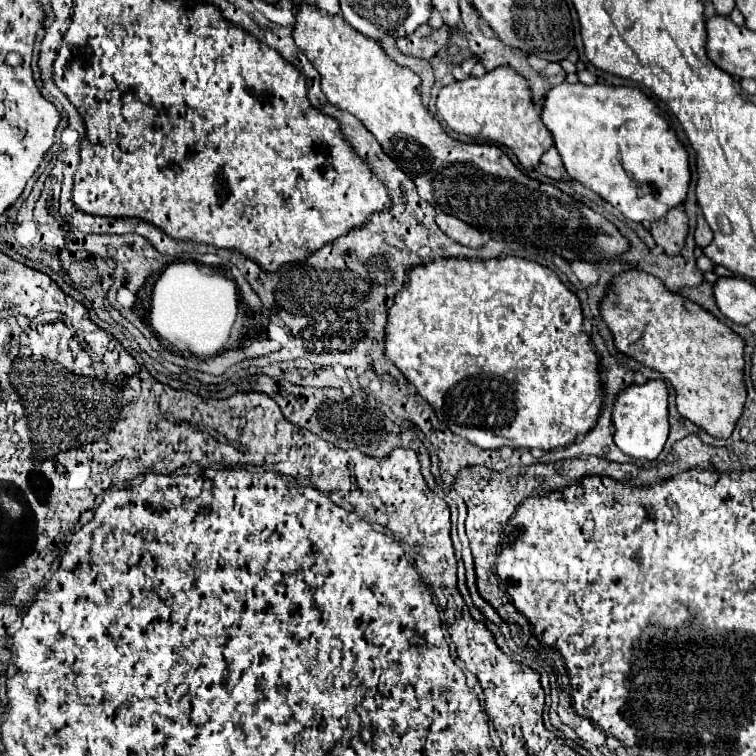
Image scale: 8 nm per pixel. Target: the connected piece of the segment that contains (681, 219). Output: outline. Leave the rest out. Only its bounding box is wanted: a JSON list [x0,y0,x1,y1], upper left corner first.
[650,208,688,256]

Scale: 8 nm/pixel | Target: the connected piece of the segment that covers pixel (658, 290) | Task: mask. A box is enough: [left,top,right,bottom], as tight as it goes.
[600,270,746,440]

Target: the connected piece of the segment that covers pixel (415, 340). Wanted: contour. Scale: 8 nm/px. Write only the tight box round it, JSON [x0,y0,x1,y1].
[386,256,600,450]

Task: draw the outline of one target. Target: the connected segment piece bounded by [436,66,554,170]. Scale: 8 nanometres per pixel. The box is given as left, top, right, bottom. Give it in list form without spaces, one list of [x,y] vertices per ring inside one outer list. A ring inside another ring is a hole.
[[[498,66],[484,76],[468,76],[446,84],[436,100],[436,108],[444,122],[458,134],[474,136],[474,140],[500,142],[508,146],[524,168],[540,164],[540,156],[554,144],[550,130],[542,124],[528,90],[528,80],[514,68]]]

